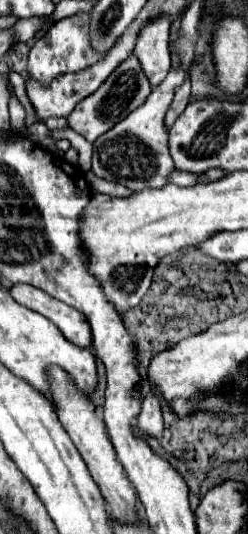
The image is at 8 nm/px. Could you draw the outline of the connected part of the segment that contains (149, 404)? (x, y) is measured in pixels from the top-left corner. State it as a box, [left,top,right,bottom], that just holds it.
[137,392,163,438]

